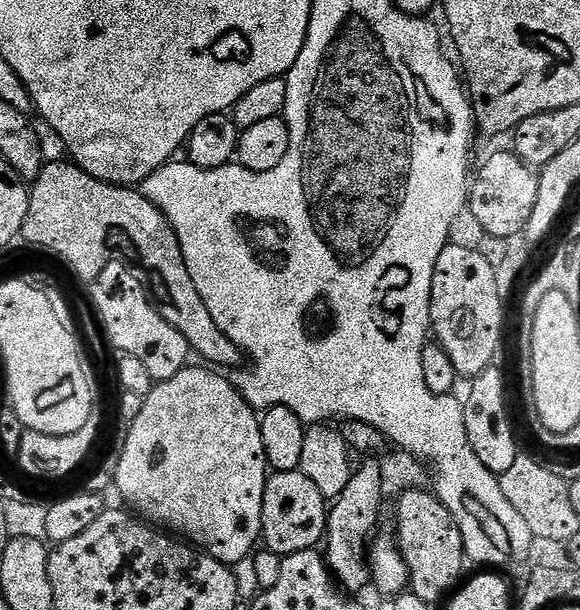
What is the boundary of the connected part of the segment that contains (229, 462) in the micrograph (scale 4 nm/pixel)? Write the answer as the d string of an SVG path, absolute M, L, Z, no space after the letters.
M187 366L181 368L172 378L155 383L154 388L145 396L136 422L132 422L128 426L127 432L130 433L127 434L126 441L120 444L116 491L118 490L119 494L131 504L129 507L139 517L185 538L191 545L197 546L212 558L216 558L221 564L235 566L234 564L240 563L246 555L247 559L255 551L256 545L254 543L259 543L262 534L262 511L264 510L264 490L268 479L268 465L264 454L264 442L260 434L260 416L255 409L250 407L249 402L240 395L237 387L231 381L229 384L222 377L225 375L221 371L211 370L206 366L201 367Z

